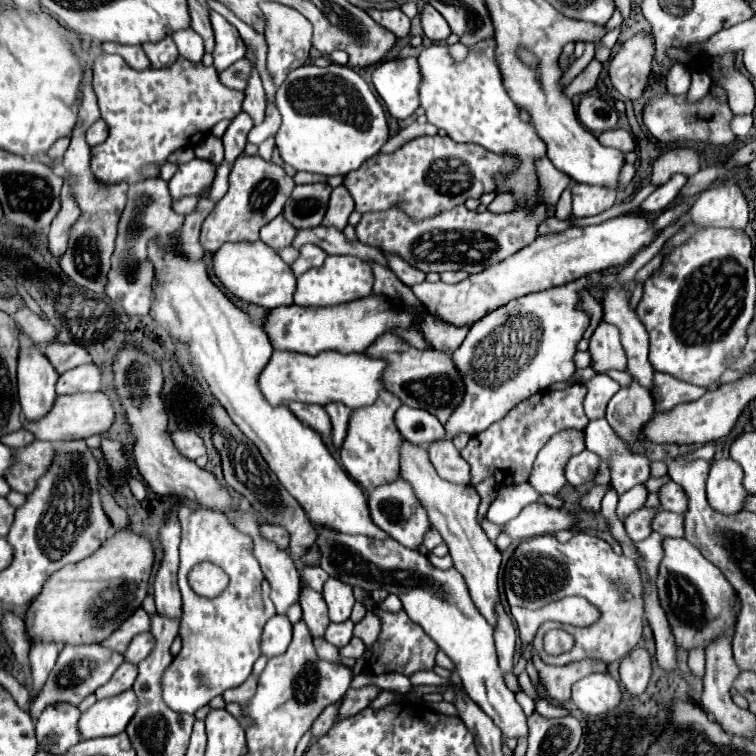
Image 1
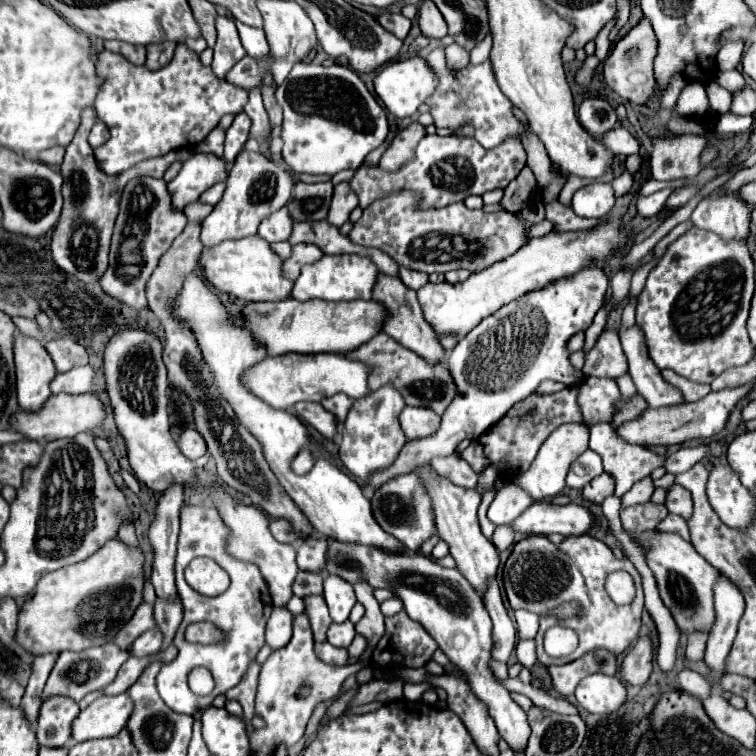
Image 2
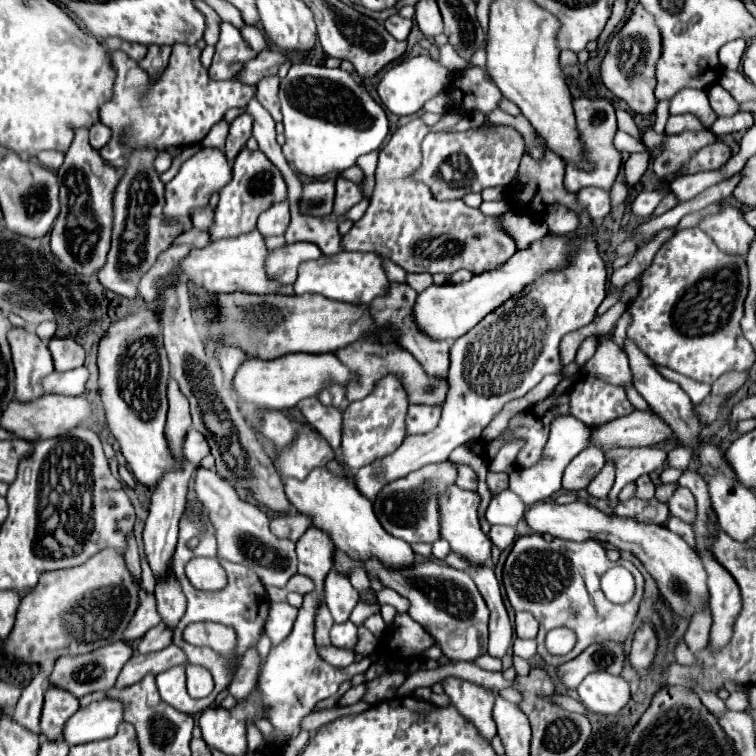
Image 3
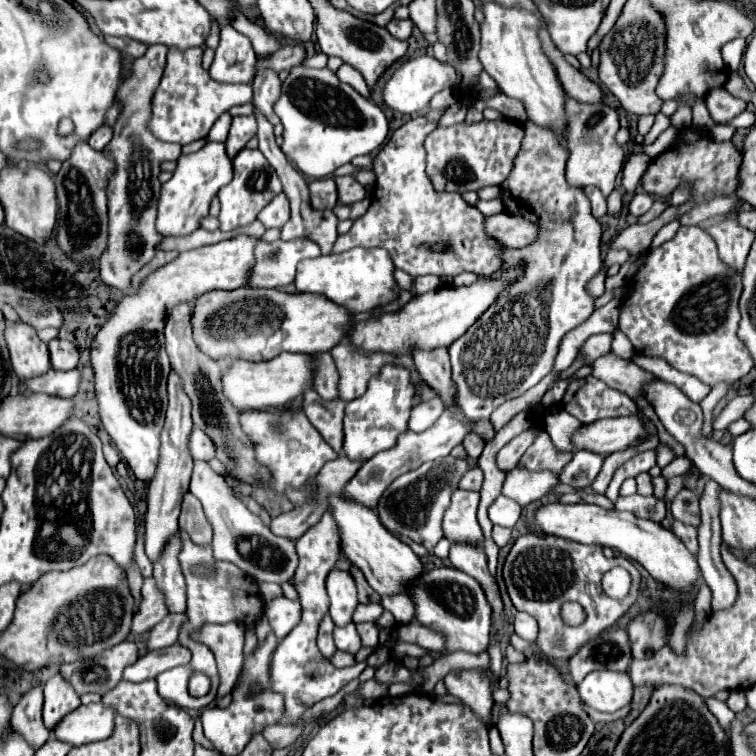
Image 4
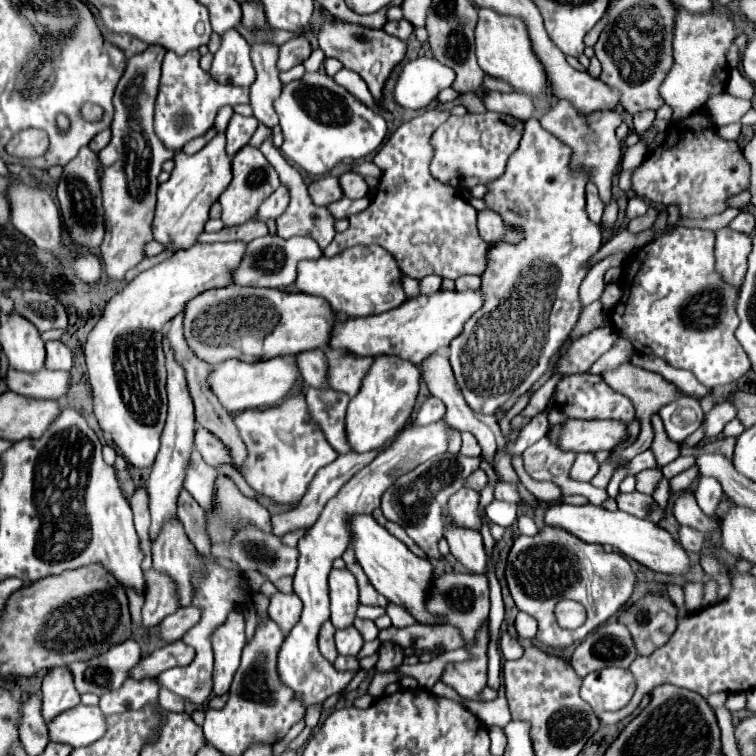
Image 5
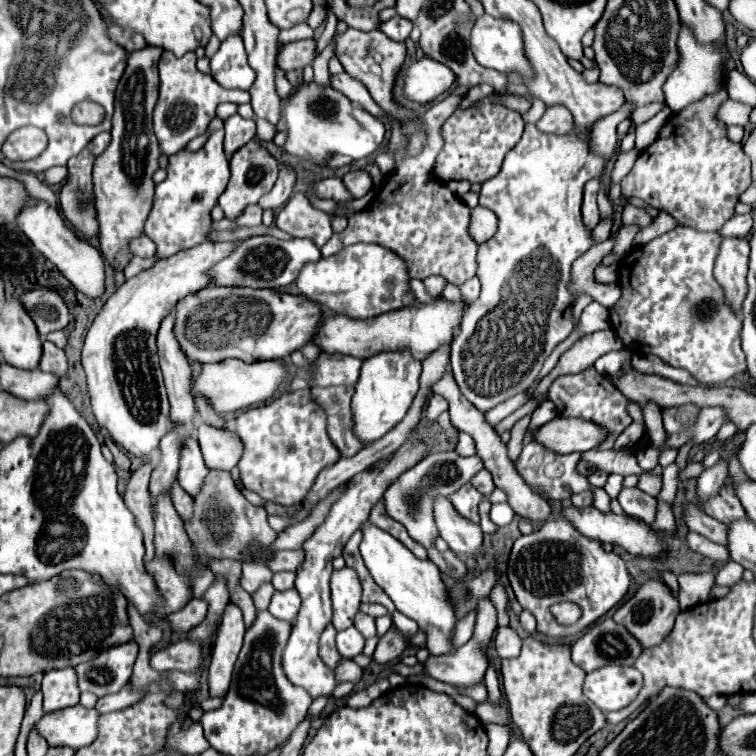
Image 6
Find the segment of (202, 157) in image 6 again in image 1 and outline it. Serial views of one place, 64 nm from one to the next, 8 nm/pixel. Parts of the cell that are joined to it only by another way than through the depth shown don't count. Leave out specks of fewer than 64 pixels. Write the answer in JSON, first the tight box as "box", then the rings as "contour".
{"box":[168,160,216,198],"contour":[[[190,160],[186,164],[180,164],[178,166],[178,172],[172,176],[172,180],[168,182],[170,184],[170,194],[174,198],[180,198],[180,196],[190,196],[190,194],[198,194],[212,184],[214,180],[214,174],[216,174],[216,166],[206,162],[206,160]]]}

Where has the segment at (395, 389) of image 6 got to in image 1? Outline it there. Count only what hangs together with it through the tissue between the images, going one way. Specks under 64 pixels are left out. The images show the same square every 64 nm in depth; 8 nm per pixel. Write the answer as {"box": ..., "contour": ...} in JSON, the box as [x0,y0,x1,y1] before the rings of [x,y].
{"box":[340,390,402,490],"contour":[[[386,390],[384,398],[378,398],[376,404],[368,408],[358,408],[350,416],[348,436],[340,448],[342,466],[364,490],[374,490],[378,486],[392,484],[400,476],[398,450],[402,444],[402,436],[394,426],[394,412],[398,406],[400,400]]]}

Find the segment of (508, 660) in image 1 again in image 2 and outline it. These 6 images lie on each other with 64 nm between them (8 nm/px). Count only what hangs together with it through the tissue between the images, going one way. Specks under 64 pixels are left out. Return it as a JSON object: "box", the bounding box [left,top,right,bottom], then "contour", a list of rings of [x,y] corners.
{"box":[484,580,516,664],"contour":[[[492,580],[488,592],[484,594],[484,604],[486,604],[486,610],[494,624],[494,628],[492,628],[492,642],[494,642],[492,658],[506,664],[512,650],[516,648],[516,628],[502,604],[502,596],[500,596],[496,580]]]}

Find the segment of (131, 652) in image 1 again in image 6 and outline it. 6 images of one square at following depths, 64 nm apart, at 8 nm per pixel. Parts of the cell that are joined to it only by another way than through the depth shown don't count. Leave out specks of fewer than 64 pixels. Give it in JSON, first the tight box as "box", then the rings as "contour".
{"box":[166,600,208,632],"contour":[[[190,600],[182,610],[174,612],[166,618],[168,628],[172,632],[188,632],[204,620],[206,610],[208,610],[208,604],[204,600]]]}

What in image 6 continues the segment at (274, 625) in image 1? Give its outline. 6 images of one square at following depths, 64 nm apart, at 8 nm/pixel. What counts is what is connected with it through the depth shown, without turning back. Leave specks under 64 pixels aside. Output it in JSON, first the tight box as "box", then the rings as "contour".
{"box":[270,590,300,622],"contour":[[[286,590],[286,592],[274,592],[270,608],[272,616],[278,616],[278,620],[284,622],[294,622],[300,610],[300,596],[296,590]]]}

